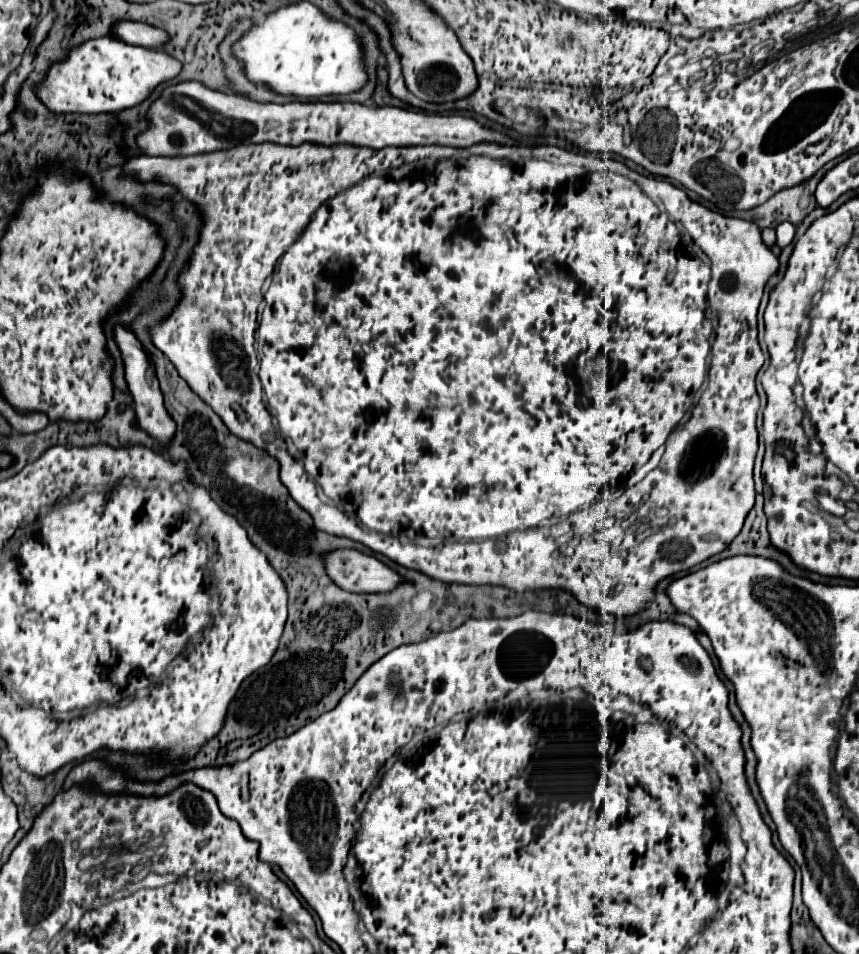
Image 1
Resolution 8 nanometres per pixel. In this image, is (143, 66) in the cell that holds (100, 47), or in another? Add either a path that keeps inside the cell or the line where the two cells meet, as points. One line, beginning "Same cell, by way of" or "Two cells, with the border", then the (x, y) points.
Same cell, by way of (129, 51)

